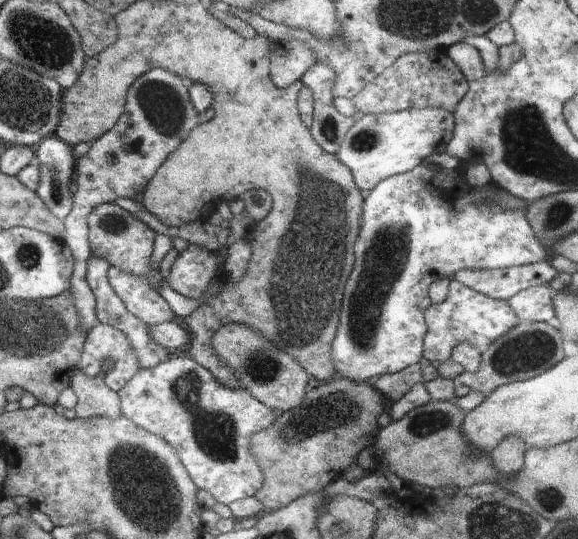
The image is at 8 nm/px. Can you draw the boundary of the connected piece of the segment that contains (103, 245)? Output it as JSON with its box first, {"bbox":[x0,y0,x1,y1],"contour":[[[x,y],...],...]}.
{"bbox":[86,203,159,289],"contour":[[[109,203],[98,205],[90,212],[86,219],[86,228],[91,251],[98,251],[108,260],[109,265],[120,267],[126,273],[150,279],[153,286],[158,289],[159,278],[150,265],[158,236],[154,230],[117,204]]]}

